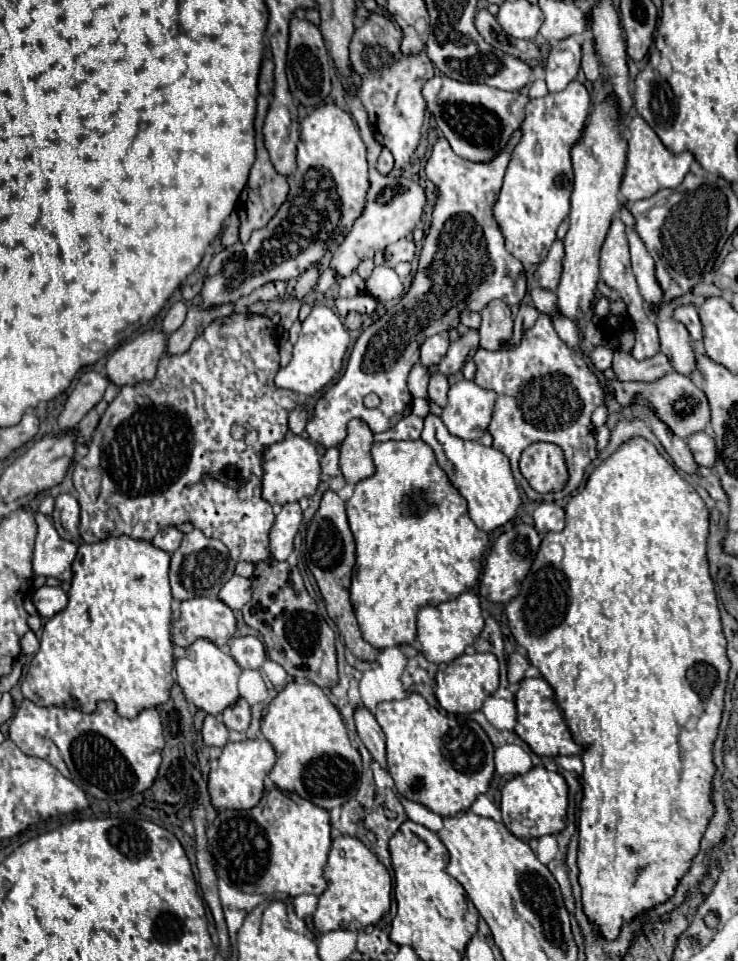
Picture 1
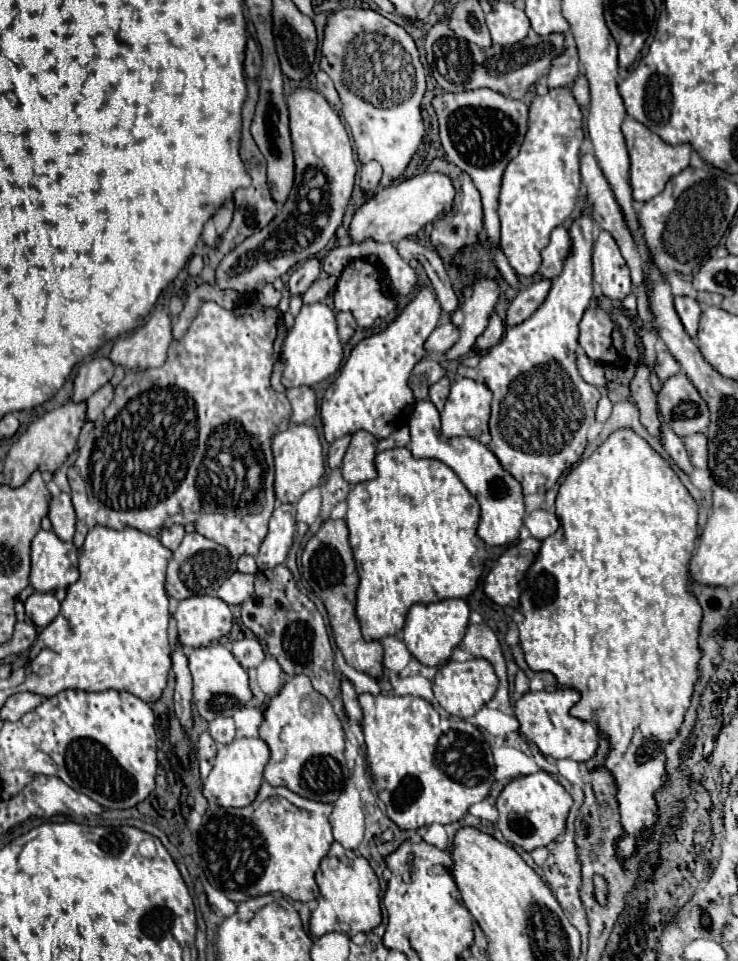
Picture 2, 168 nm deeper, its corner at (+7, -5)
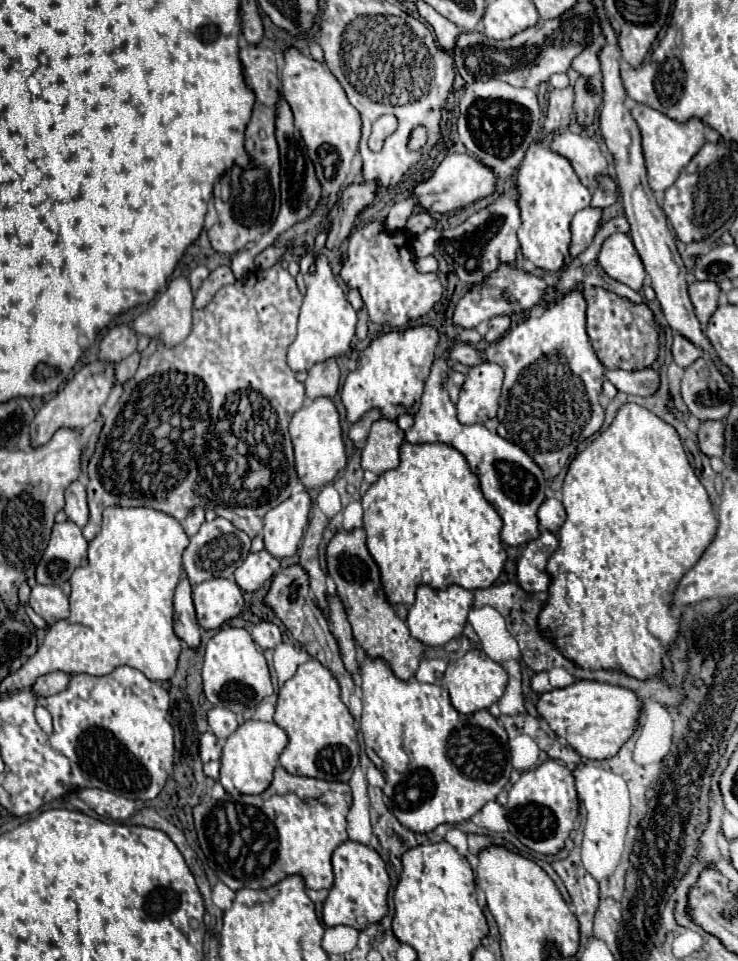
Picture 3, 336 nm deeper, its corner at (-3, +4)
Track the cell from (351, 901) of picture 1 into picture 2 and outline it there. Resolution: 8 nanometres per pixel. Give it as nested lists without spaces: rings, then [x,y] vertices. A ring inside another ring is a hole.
[[[332,843],[332,849],[320,863],[316,883],[320,887],[320,897],[318,907],[312,911],[310,917],[310,933],[314,937],[322,937],[332,931],[354,937],[360,931],[372,931],[382,921],[380,883],[370,863],[362,855],[344,849],[340,843]]]

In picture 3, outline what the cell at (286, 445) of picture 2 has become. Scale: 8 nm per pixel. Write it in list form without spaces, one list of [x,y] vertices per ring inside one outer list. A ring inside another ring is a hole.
[[[322,396],[308,400],[300,410],[296,410],[290,420],[290,436],[294,444],[296,472],[306,488],[320,488],[324,484],[330,484],[346,466],[346,446],[342,440],[340,416],[330,398]]]

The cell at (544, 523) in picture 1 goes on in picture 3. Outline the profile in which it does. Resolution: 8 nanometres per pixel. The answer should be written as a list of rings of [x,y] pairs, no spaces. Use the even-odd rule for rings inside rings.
[[[548,498],[538,510],[538,518],[540,518],[540,526],[544,530],[556,534],[566,520],[566,512],[564,512],[562,502],[556,500],[556,498]]]

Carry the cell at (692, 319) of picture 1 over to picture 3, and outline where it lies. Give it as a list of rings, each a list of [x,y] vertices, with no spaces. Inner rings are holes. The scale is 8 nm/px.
[[[694,282],[688,286],[688,294],[694,304],[698,320],[706,324],[718,306],[718,298],[720,298],[718,284],[716,282]]]

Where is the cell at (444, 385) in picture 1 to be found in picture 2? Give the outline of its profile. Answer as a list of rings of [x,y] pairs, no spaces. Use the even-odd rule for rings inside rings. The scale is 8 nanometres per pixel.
[[[442,377],[438,383],[434,383],[430,387],[430,401],[436,405],[438,411],[444,409],[444,401],[448,397],[448,391],[450,391],[450,381],[446,377]]]

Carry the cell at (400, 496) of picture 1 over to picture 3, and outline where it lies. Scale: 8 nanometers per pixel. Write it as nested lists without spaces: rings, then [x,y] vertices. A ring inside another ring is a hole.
[[[404,442],[400,448],[400,466],[384,472],[370,486],[370,490],[362,496],[362,506],[368,550],[380,568],[384,592],[392,604],[412,604],[414,592],[420,584],[428,584],[436,590],[444,590],[450,584],[458,584],[466,590],[490,588],[504,568],[506,552],[500,540],[502,520],[492,504],[486,502],[478,476],[470,470],[466,458],[454,446],[442,442]]]

